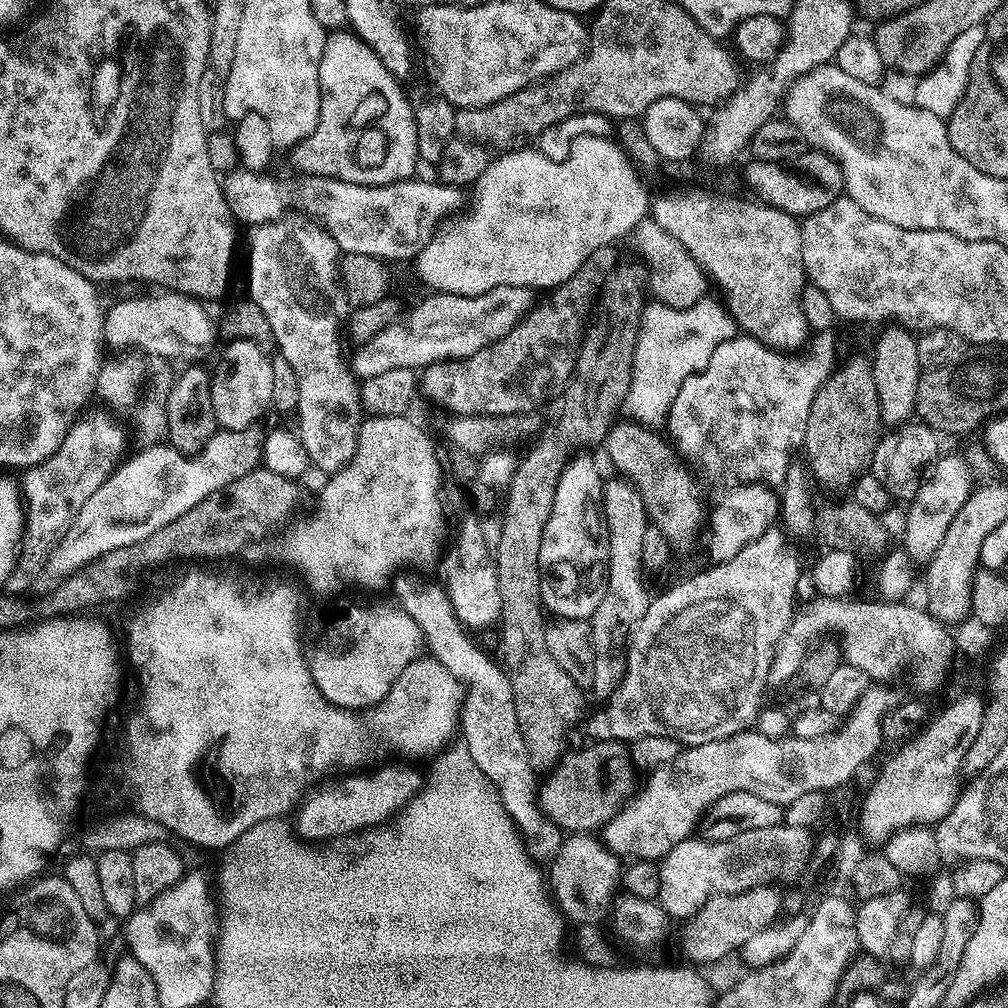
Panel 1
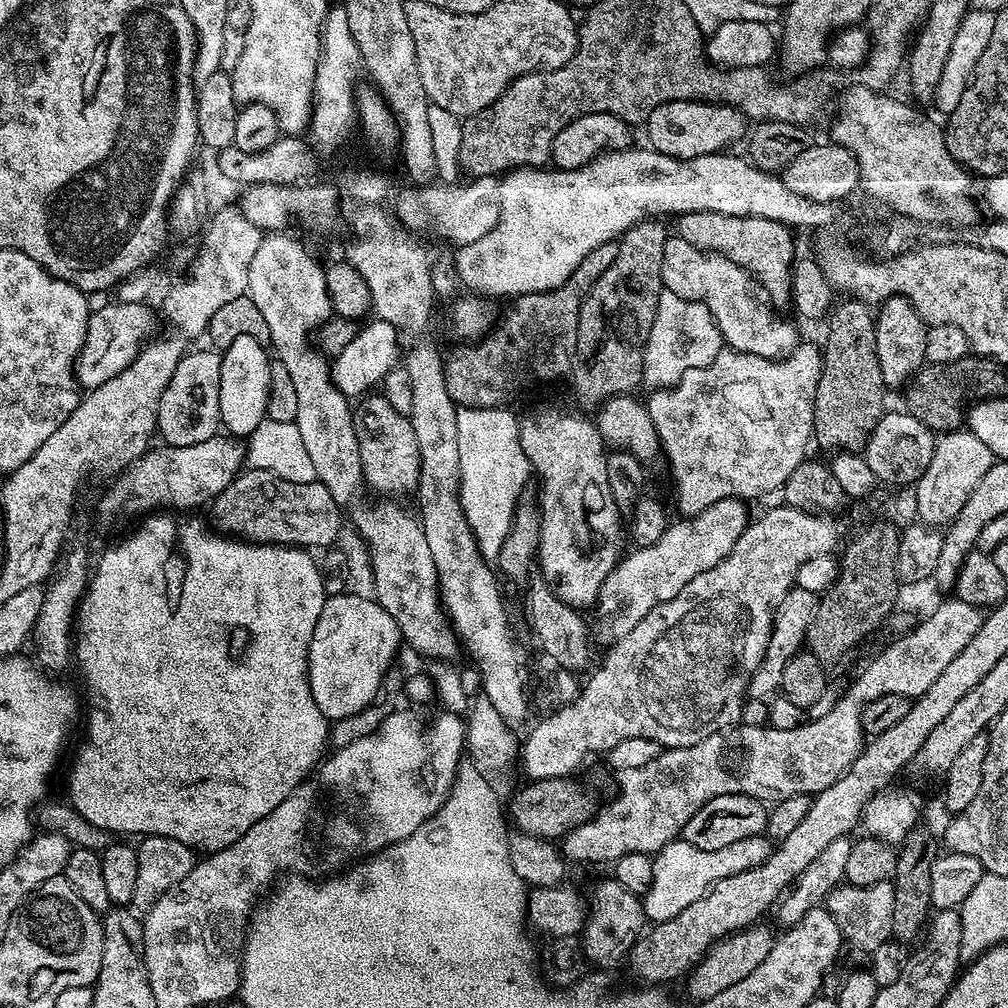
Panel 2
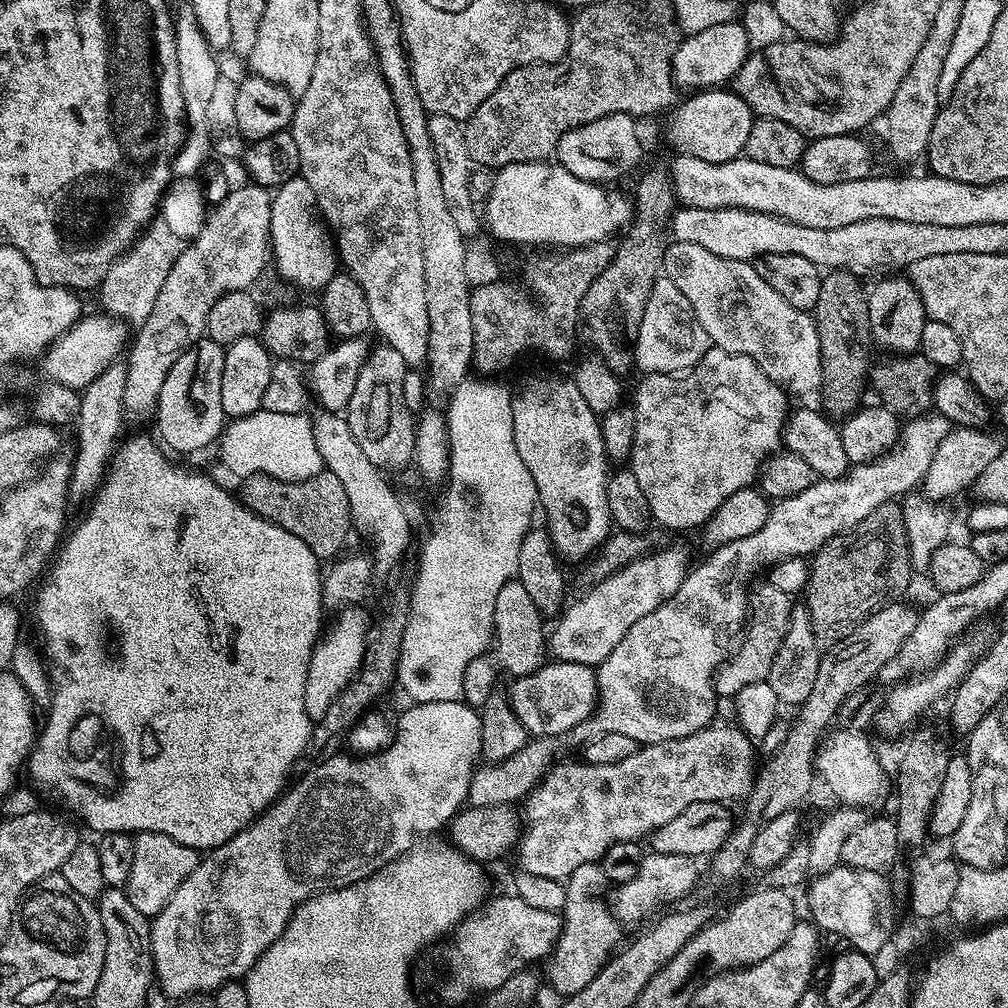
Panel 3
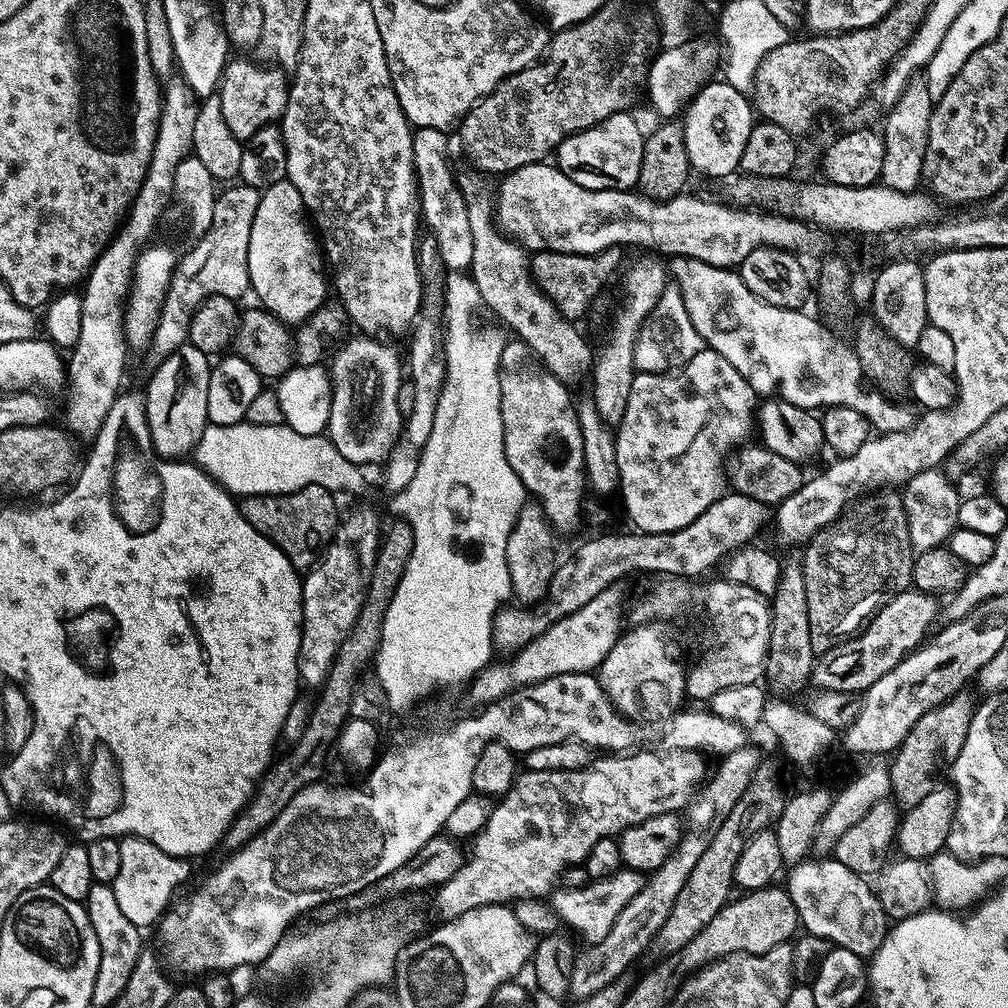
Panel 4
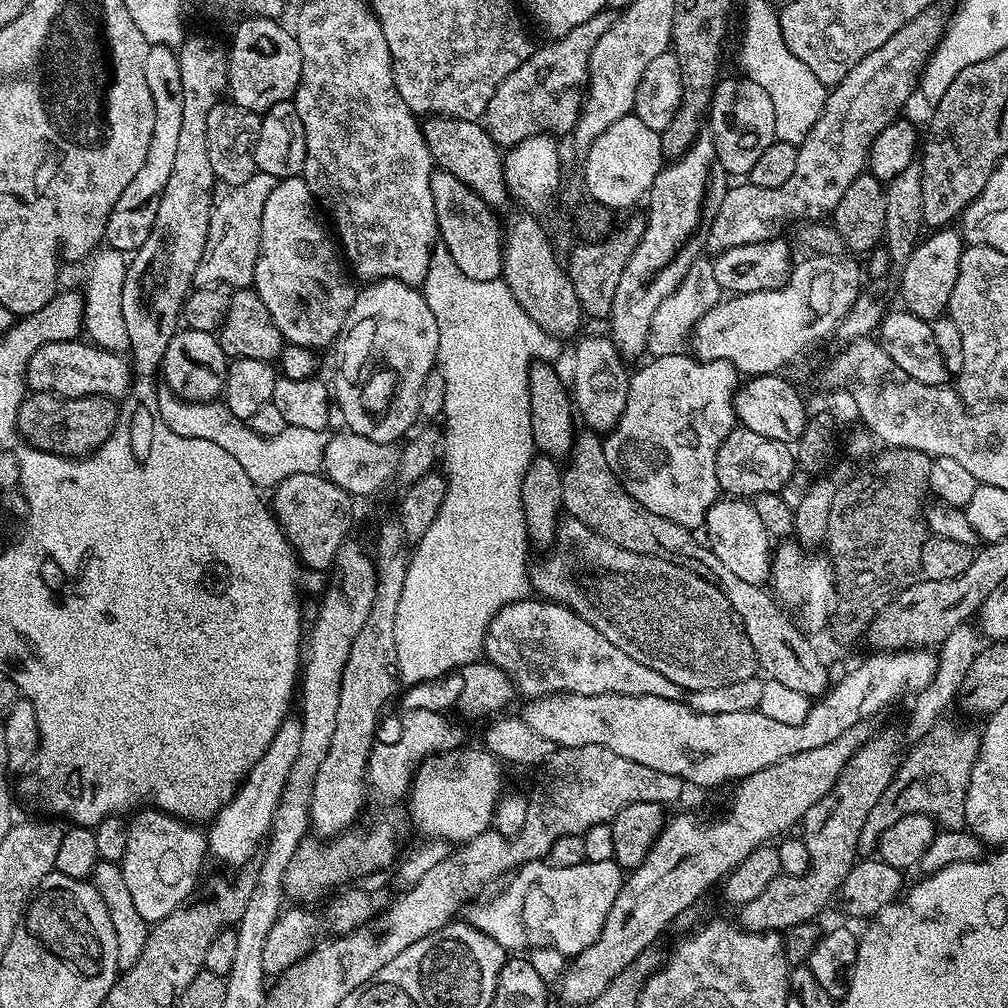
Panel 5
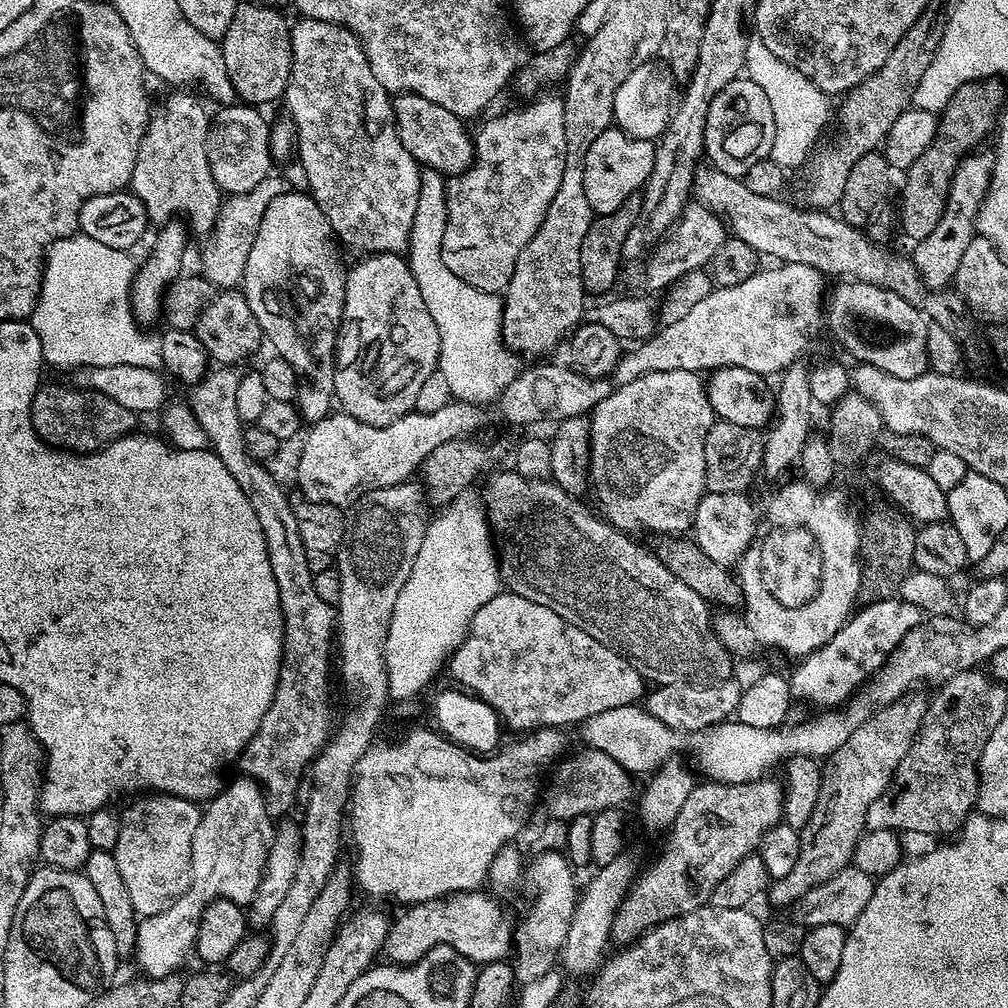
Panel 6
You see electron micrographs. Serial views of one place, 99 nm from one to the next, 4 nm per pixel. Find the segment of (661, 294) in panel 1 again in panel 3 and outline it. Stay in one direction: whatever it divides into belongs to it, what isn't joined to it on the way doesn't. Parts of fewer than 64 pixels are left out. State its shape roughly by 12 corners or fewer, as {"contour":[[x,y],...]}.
{"contour":[[671,241],[663,273],[709,341],[806,396],[815,319],[753,263]]}

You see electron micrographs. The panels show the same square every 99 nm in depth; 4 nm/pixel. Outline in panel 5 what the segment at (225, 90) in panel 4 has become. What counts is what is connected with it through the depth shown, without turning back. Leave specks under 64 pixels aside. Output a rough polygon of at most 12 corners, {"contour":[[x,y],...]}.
{"contour":[[249,15],[227,45],[231,103],[292,100],[302,50],[280,20]]}

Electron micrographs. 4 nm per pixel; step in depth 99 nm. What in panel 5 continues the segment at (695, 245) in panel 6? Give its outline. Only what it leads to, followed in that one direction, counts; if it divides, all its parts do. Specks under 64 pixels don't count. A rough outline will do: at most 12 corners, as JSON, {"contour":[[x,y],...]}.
{"contour":[[934,2],[827,93],[782,186],[736,182],[707,247],[831,217],[945,29]]}

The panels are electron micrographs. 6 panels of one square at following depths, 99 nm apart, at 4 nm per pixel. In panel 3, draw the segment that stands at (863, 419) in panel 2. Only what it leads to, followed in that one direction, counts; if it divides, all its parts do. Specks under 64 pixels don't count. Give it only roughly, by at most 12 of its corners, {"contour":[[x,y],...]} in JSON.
{"contour":[[854,272],[822,279],[814,309],[823,411],[861,407],[874,341]]}

